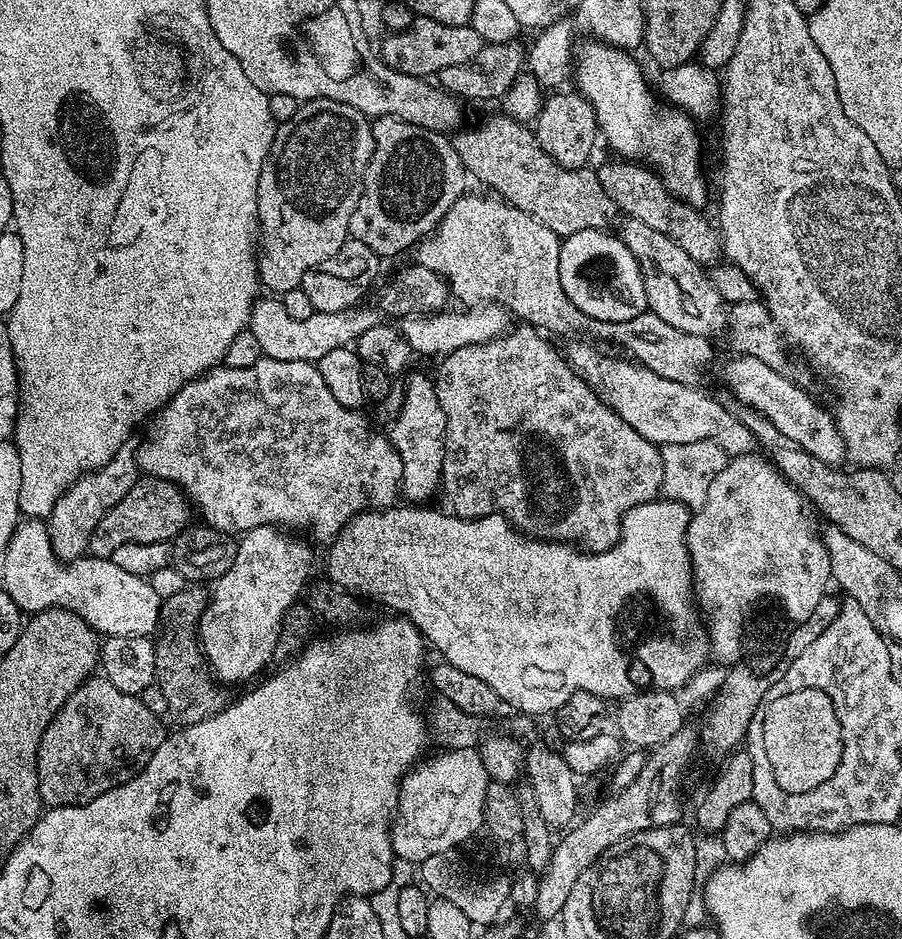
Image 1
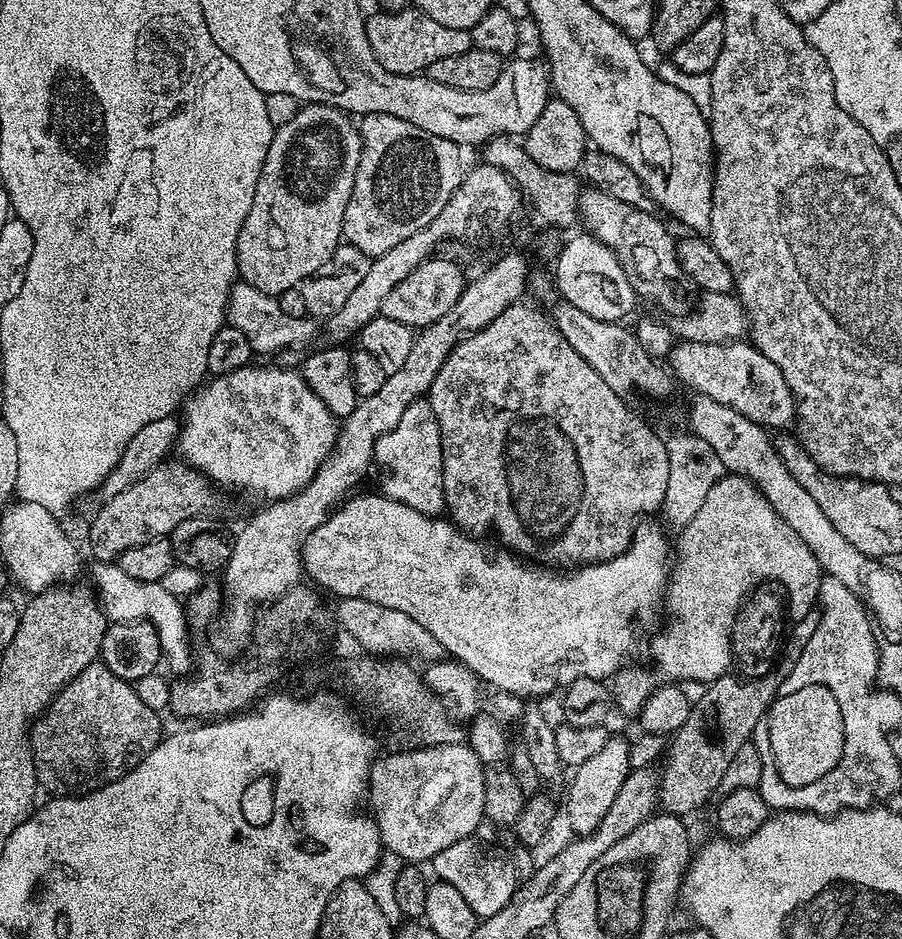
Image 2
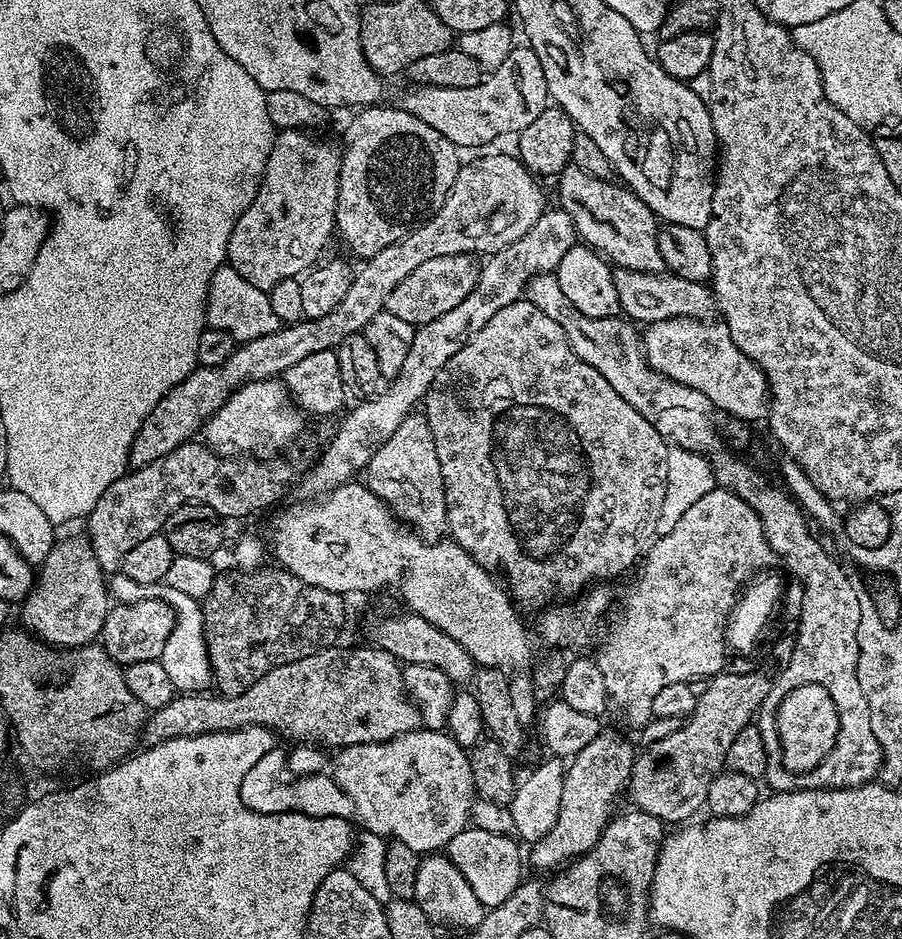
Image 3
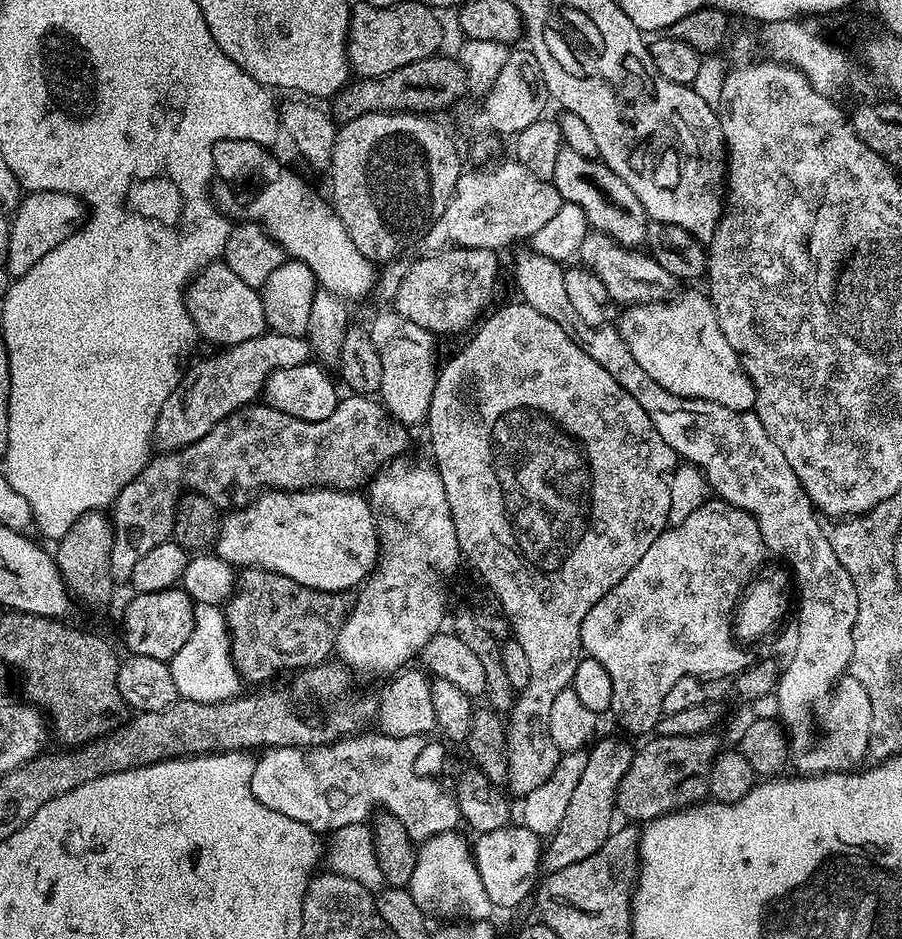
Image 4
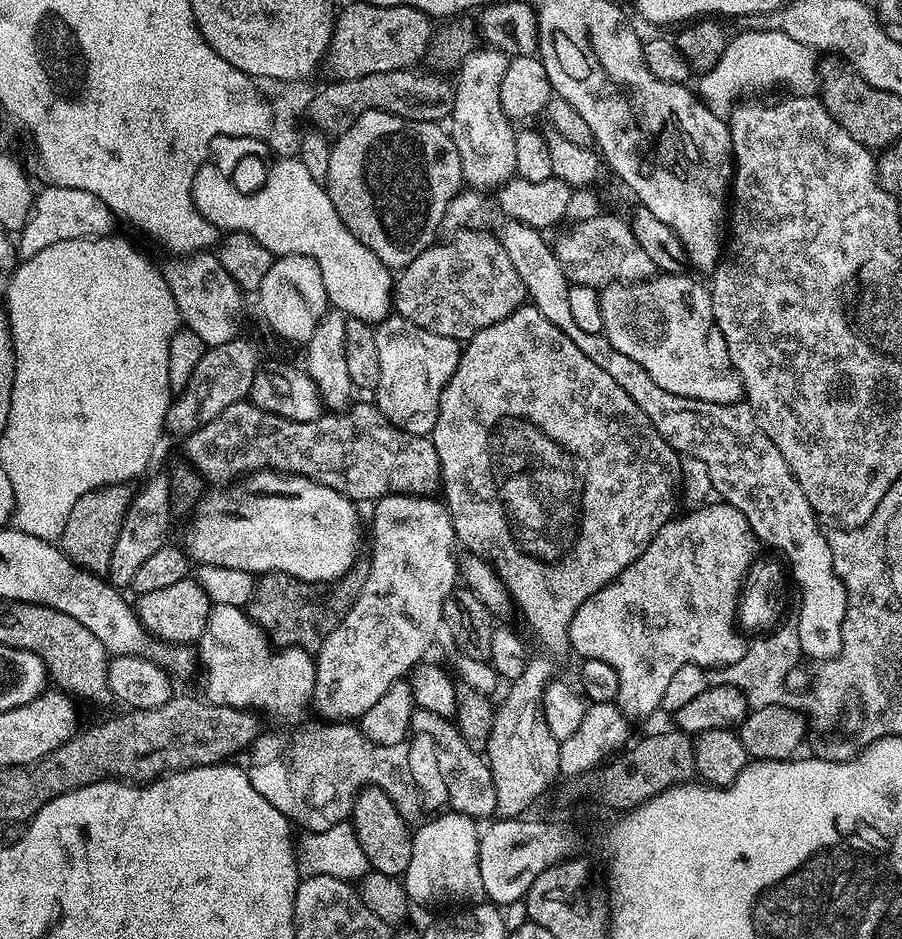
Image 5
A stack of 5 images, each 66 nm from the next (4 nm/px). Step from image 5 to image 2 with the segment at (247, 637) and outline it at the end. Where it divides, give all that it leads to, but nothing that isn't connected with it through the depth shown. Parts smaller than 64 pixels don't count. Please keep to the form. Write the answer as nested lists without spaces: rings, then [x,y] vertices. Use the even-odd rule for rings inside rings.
[[[100,562],[95,565],[92,576],[96,579],[94,592],[98,597],[105,616],[112,622],[131,622],[146,620],[156,628],[160,636],[160,651],[166,664],[176,674],[188,674],[193,671],[192,645],[188,638],[188,620],[184,617],[184,604],[181,597],[169,594],[166,586],[159,582],[138,582],[130,574],[122,574],[119,563]]]

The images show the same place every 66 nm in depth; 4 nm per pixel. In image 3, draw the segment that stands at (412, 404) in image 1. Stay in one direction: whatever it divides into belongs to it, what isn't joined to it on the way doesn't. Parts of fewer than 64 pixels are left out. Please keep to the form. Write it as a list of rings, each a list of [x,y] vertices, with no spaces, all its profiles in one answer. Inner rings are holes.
[[[422,414],[408,415],[398,430],[394,431],[393,436],[381,444],[375,445],[375,452],[368,462],[366,469],[366,483],[368,488],[376,495],[384,505],[388,507],[388,511],[396,517],[397,520],[403,522],[407,527],[411,528],[418,536],[423,536],[429,542],[435,542],[445,535],[448,531],[448,519],[446,518],[446,494],[444,493],[444,483],[442,482],[442,466],[438,466],[438,450],[434,450],[434,434],[430,434],[430,422]]]

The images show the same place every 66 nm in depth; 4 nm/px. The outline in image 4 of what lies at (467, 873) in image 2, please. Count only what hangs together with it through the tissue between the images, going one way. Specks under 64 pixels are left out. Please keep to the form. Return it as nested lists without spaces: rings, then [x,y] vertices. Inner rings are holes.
[[[509,826],[479,833],[474,848],[476,873],[480,876],[482,886],[497,909],[512,908],[516,904],[516,888],[524,888],[528,879],[537,874],[541,867],[541,837],[523,826]]]

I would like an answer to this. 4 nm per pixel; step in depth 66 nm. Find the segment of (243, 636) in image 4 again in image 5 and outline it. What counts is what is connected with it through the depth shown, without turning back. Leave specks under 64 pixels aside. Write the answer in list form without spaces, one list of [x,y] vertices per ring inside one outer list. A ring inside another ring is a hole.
[[[357,562],[339,580],[325,583],[319,591],[317,585],[294,578],[289,572],[265,572],[256,580],[256,589],[246,605],[248,617],[264,629],[273,645],[280,648],[319,649],[338,622],[342,622],[350,606],[354,606],[368,577],[368,569],[367,563]],[[316,592],[320,593],[316,596]]]

